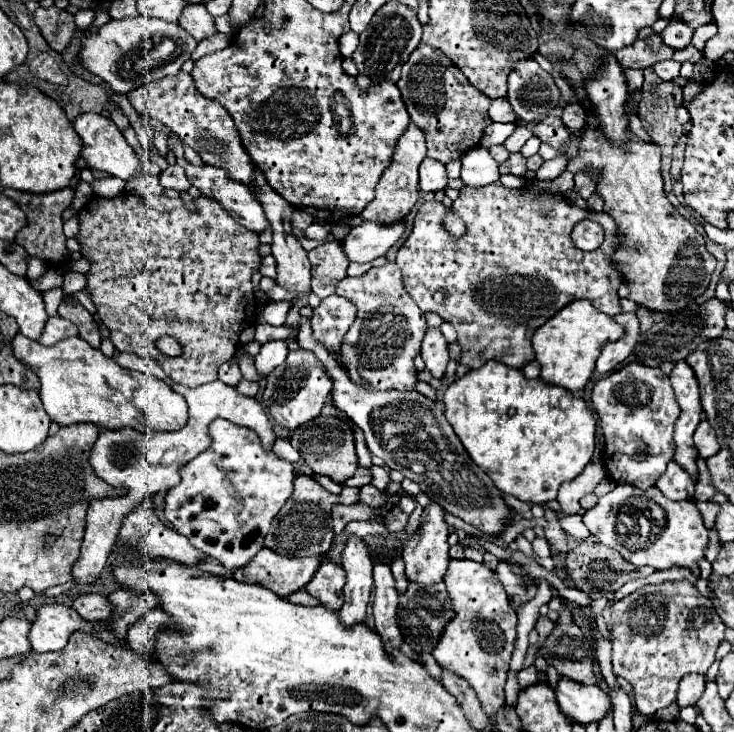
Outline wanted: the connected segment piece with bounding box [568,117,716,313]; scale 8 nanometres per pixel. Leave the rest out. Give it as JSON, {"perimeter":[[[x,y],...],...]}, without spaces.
{"perimeter":[[[594,117],[588,119],[588,125],[582,131],[582,143],[580,143],[580,155],[568,163],[568,171],[598,171],[602,173],[602,179],[598,181],[598,195],[604,199],[604,211],[616,219],[618,233],[622,235],[620,249],[614,253],[614,263],[624,275],[624,279],[630,283],[630,295],[628,299],[636,301],[642,307],[654,309],[654,311],[680,311],[684,309],[694,297],[702,295],[710,283],[710,275],[714,271],[716,259],[708,253],[704,237],[698,235],[694,225],[678,213],[678,209],[668,201],[662,177],[660,177],[660,149],[652,143],[640,141],[636,135],[630,137],[630,143],[626,147],[608,145],[604,135],[598,129],[598,121]]]}

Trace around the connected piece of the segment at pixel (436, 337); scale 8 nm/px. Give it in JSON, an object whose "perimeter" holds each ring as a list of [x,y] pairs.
{"perimeter":[[[428,327],[424,341],[422,341],[422,359],[432,373],[432,377],[442,377],[446,371],[446,365],[450,361],[448,357],[448,343],[438,327]]]}

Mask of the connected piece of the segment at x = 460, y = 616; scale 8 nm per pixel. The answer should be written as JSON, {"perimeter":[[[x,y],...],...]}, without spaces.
{"perimeter":[[[450,559],[444,583],[454,607],[454,617],[446,623],[432,655],[438,665],[452,669],[456,675],[470,681],[486,715],[494,715],[504,705],[504,683],[516,645],[516,613],[510,607],[508,595],[496,573],[482,563]]]}

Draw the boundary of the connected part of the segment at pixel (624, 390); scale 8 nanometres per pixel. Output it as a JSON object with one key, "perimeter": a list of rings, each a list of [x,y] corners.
{"perimeter":[[[638,361],[596,381],[592,389],[592,405],[598,413],[606,441],[606,467],[616,483],[632,483],[640,489],[652,487],[674,457],[672,431],[680,407],[676,405],[668,375],[658,367],[648,367]]]}

